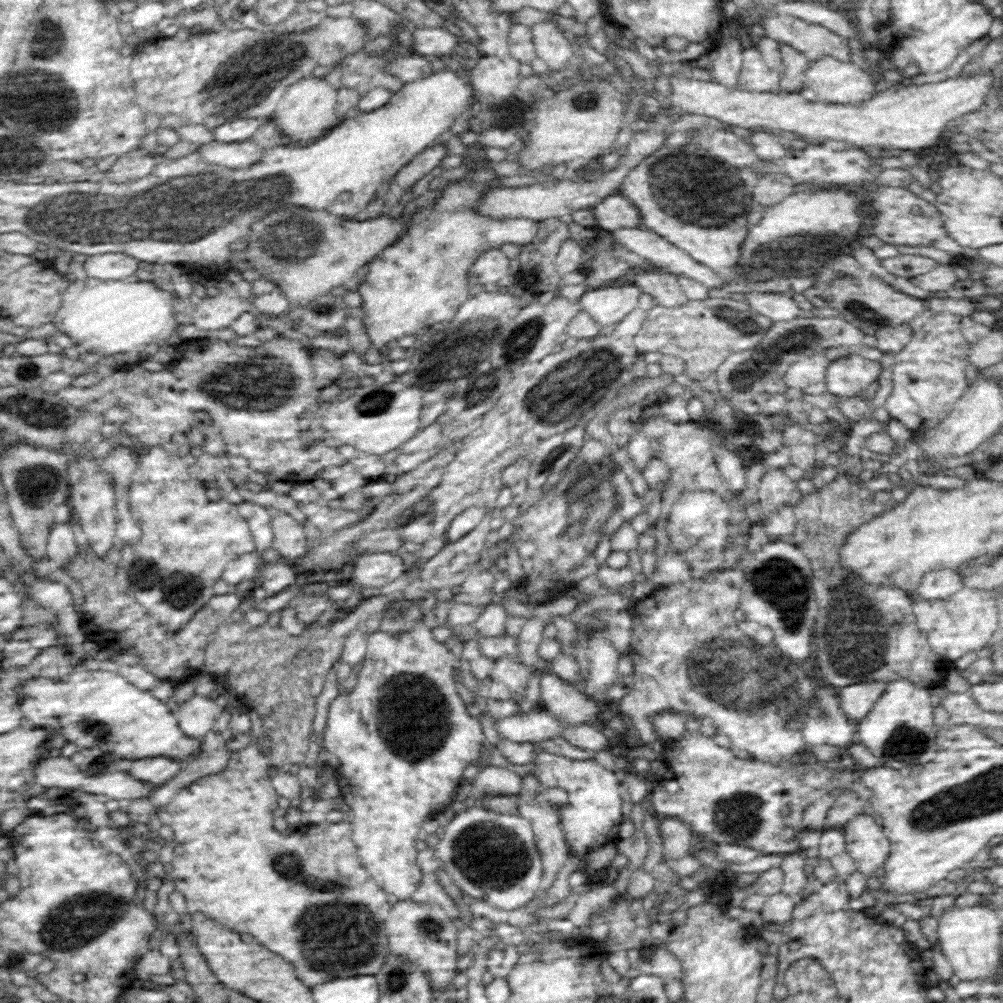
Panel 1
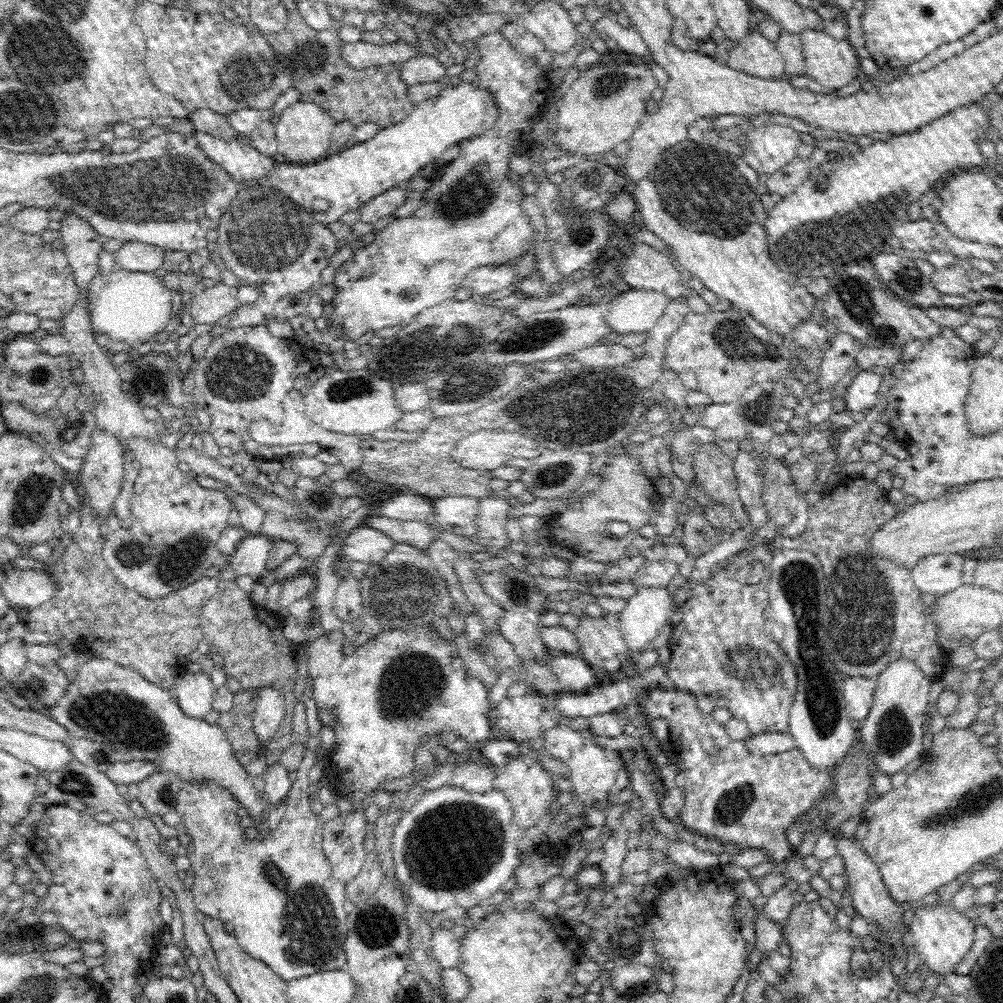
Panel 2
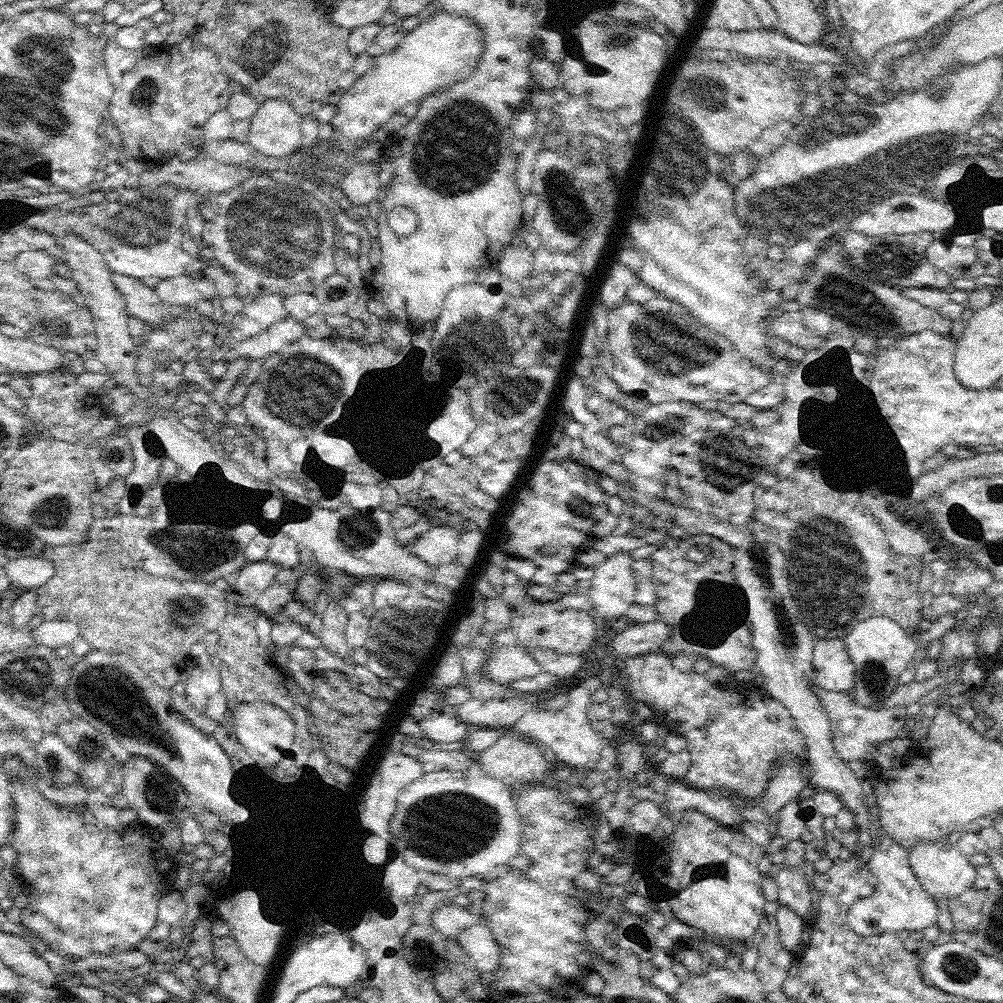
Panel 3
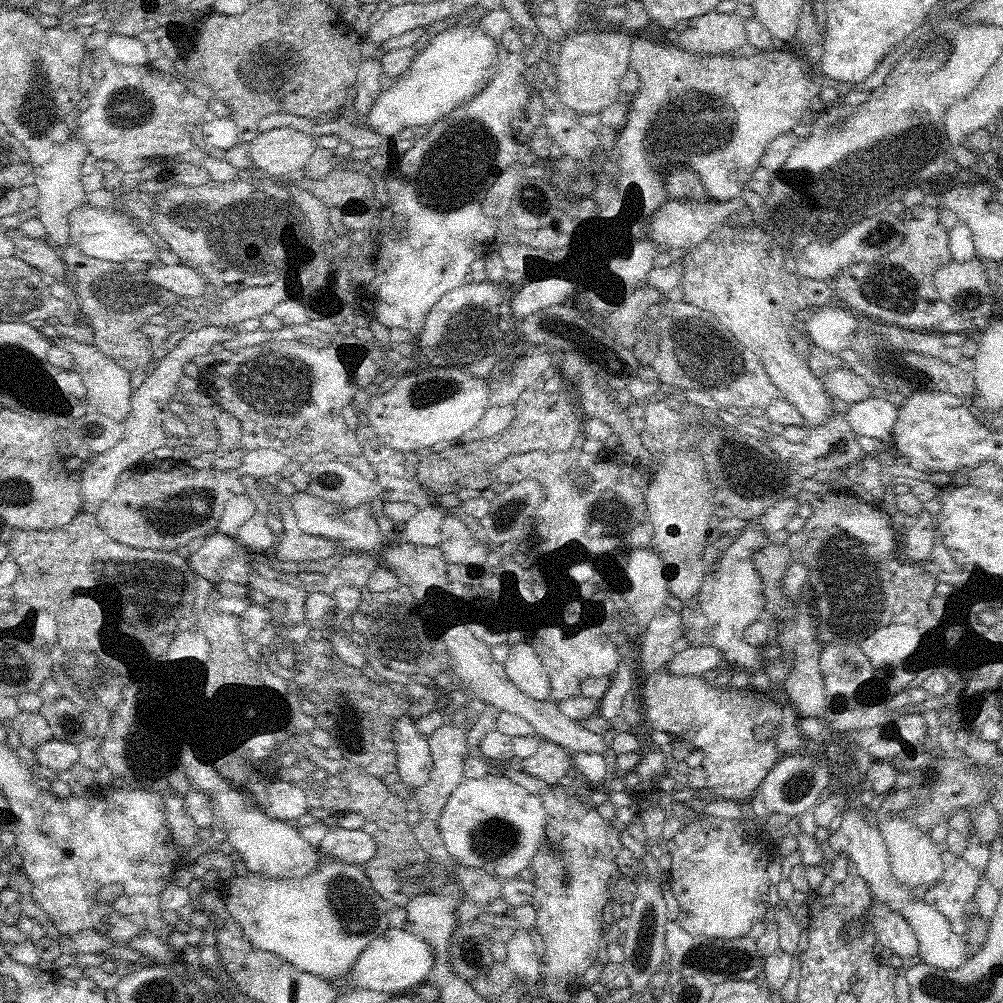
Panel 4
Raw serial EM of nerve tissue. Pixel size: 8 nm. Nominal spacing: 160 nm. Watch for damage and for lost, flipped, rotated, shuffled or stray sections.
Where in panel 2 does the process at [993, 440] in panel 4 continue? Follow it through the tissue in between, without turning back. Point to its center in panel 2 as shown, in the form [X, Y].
[926, 411]

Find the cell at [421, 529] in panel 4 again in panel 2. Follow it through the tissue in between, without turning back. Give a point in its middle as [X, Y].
[410, 506]

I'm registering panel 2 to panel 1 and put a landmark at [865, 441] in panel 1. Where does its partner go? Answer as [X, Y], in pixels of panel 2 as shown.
[877, 455]

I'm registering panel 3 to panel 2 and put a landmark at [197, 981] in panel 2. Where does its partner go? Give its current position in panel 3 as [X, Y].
[196, 1001]

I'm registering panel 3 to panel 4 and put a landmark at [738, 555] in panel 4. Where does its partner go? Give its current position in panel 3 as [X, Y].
[707, 530]

